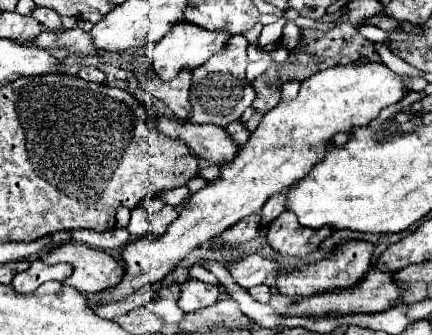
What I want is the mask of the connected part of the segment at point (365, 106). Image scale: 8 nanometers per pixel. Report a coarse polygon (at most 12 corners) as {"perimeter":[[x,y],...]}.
{"perimeter":[[382,62],[332,66],[262,116],[160,238],[122,248],[122,282],[160,284],[194,248],[304,178],[336,132],[400,102]]}

